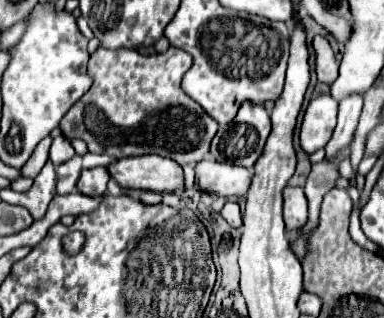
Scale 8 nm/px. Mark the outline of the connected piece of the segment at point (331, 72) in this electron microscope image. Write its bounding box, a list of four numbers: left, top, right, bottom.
[313,36,339,84]

